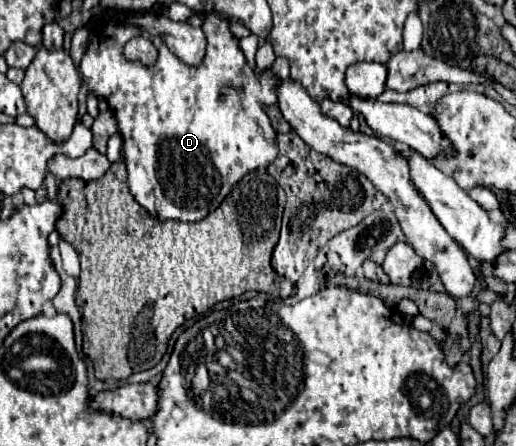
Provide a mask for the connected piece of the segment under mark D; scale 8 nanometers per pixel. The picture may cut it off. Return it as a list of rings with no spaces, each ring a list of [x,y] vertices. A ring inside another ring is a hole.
[[[214,16],[202,18],[204,18],[202,28],[208,38],[208,50],[198,66],[184,64],[182,60],[178,60],[174,52],[168,50],[160,36],[154,36],[144,28],[132,24],[104,24],[94,28],[86,54],[80,60],[82,88],[78,122],[82,122],[82,116],[86,112],[88,94],[94,94],[96,98],[104,98],[108,102],[118,122],[118,132],[124,140],[130,192],[140,206],[144,206],[154,218],[160,220],[182,220],[182,222],[202,220],[222,204],[228,192],[248,172],[260,166],[268,166],[278,156],[276,132],[270,126],[264,106],[276,104],[274,86],[280,78],[286,78],[290,74],[288,60],[276,58],[274,66],[264,72],[264,78],[256,78],[246,64],[238,40],[230,34],[228,22]],[[134,36],[144,36],[156,46],[158,50],[156,66],[144,66],[140,62],[130,64],[130,60],[124,58],[122,48],[128,42],[128,38]]]

